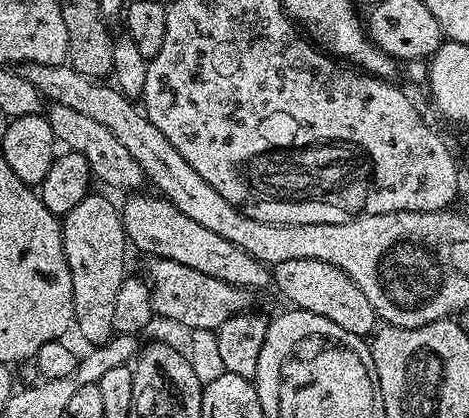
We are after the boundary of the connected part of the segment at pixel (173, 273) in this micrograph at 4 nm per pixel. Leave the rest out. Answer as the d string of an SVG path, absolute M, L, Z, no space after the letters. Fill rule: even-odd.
M150 258L150 285L153 313L160 319L179 322L191 330L217 331L224 320L249 311L255 295L244 286L233 286L224 280L216 280L216 276L204 276L204 272L196 272L196 268L188 268L184 264L176 264L176 260Z

